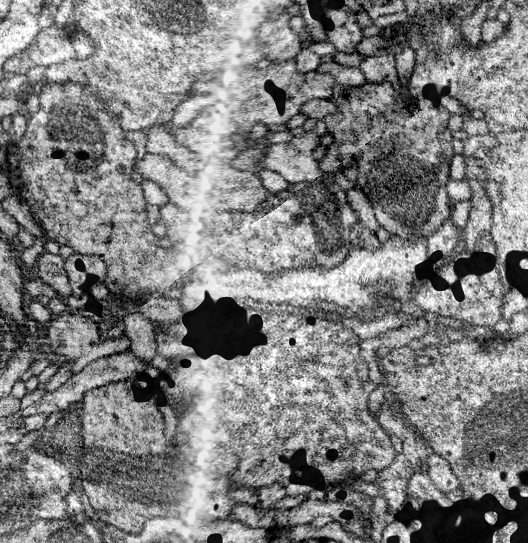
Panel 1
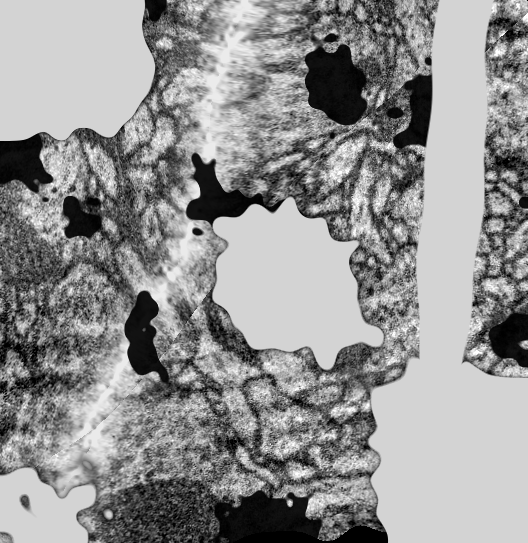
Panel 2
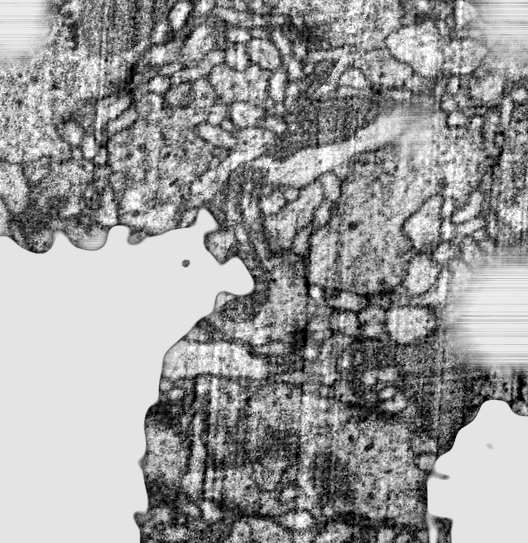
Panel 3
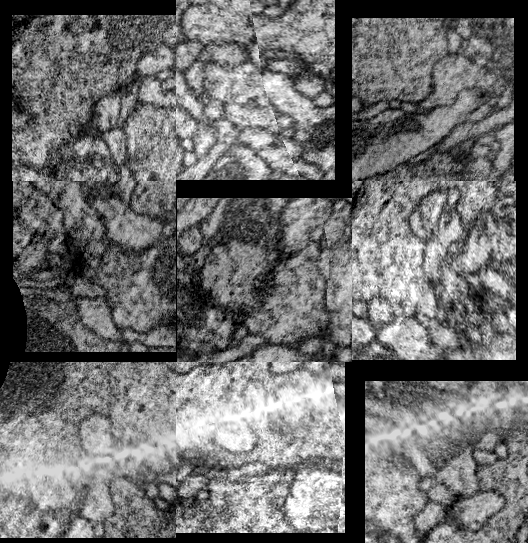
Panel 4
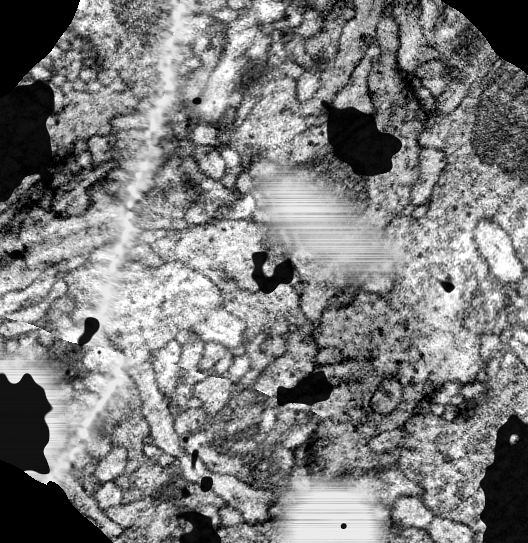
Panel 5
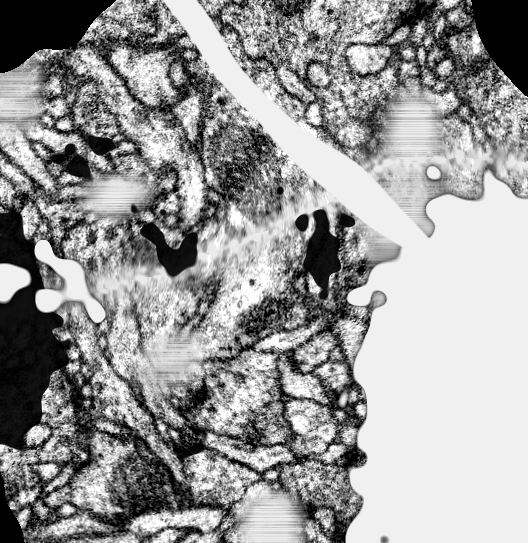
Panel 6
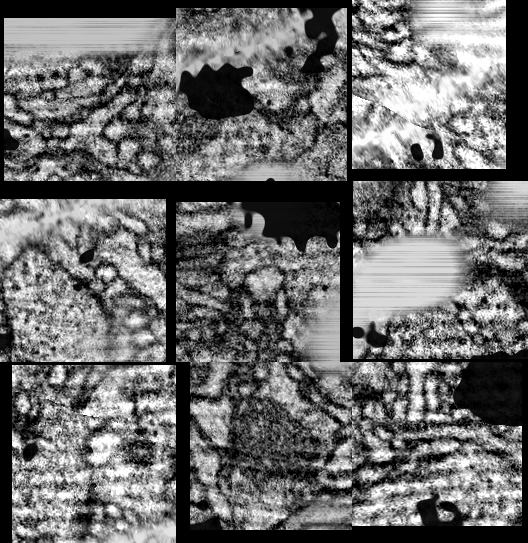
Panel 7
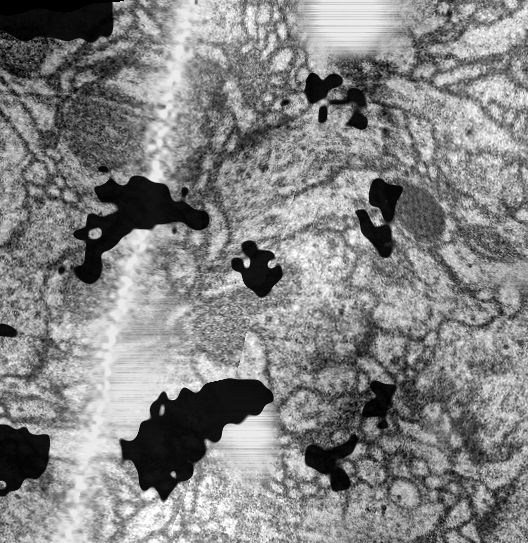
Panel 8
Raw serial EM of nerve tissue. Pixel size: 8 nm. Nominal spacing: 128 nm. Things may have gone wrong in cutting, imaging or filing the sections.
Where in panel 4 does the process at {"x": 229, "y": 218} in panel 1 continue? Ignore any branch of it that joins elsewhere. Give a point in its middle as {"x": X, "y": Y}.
{"x": 283, "y": 299}

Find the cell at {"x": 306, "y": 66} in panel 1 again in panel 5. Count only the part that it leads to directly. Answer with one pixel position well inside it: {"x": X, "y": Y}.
{"x": 132, "y": 140}

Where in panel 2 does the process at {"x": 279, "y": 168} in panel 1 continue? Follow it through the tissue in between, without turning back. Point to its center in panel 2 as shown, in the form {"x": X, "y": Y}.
{"x": 362, "y": 230}

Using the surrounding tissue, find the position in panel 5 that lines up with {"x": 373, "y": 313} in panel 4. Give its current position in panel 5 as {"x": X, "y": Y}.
{"x": 185, "y": 351}

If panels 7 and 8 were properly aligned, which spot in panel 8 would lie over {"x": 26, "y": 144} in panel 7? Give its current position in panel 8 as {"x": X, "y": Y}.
{"x": 403, "y": 89}

